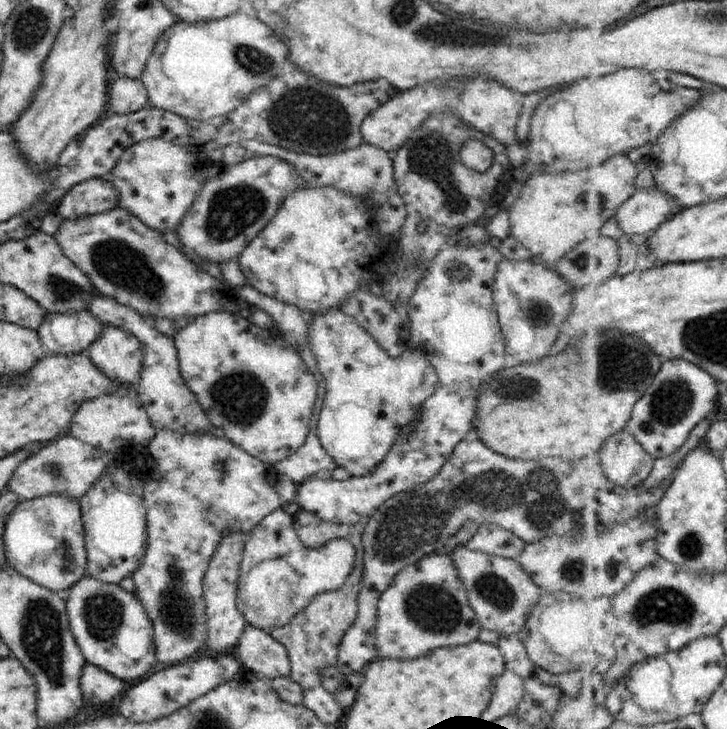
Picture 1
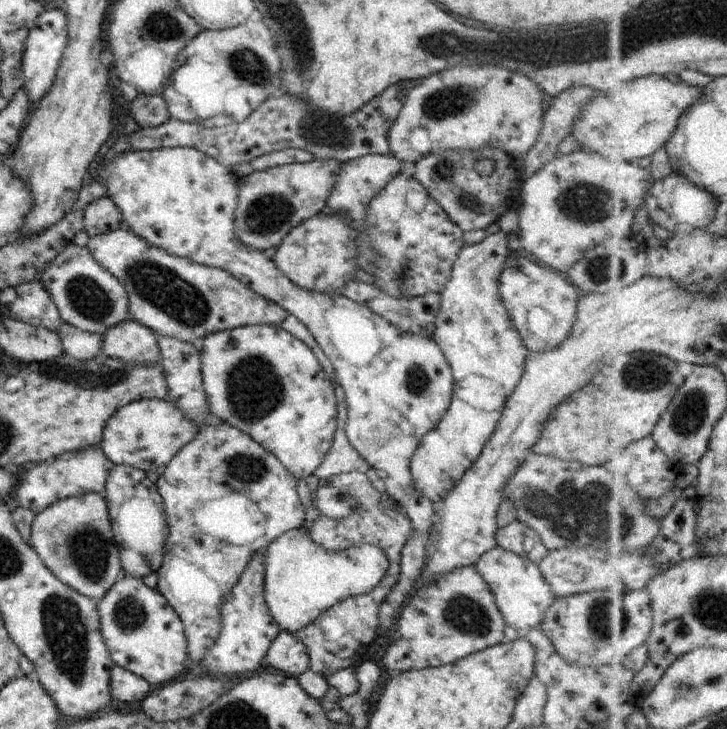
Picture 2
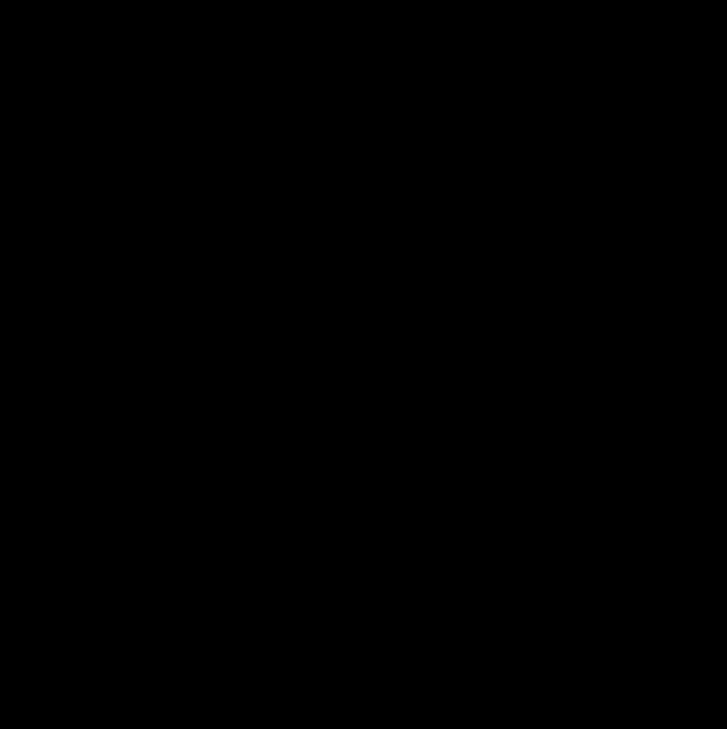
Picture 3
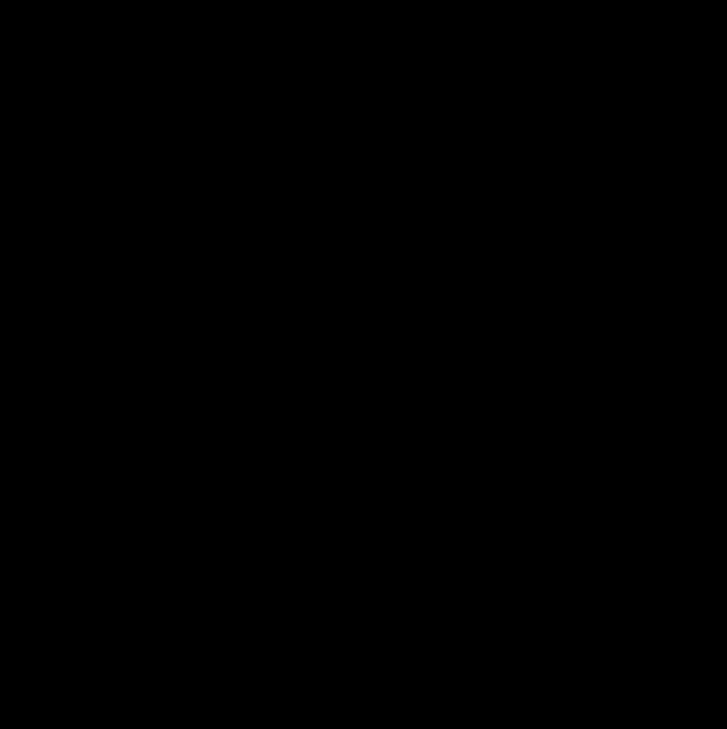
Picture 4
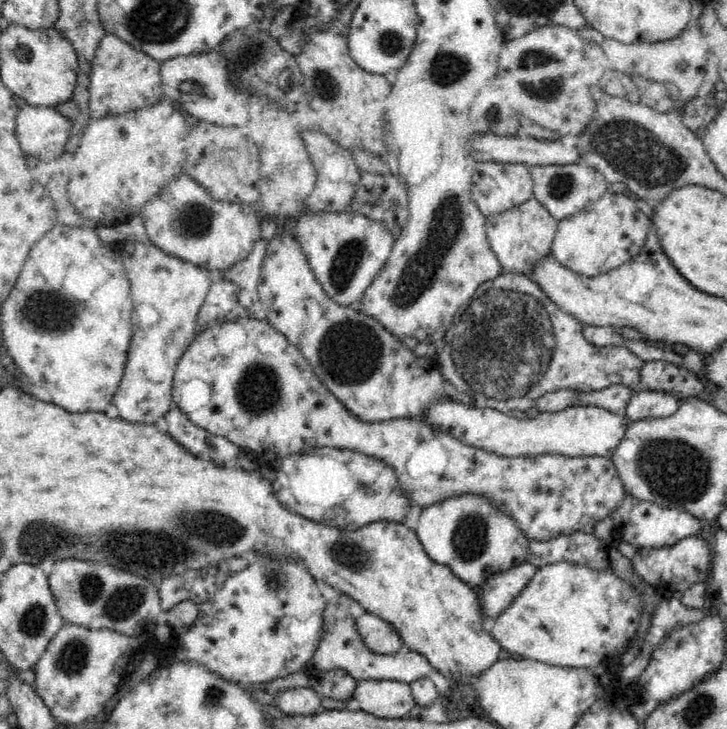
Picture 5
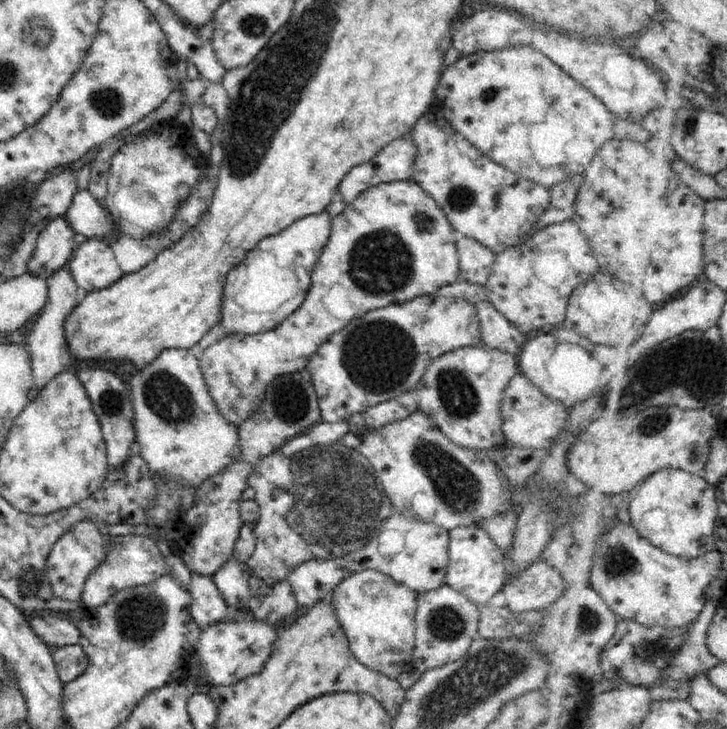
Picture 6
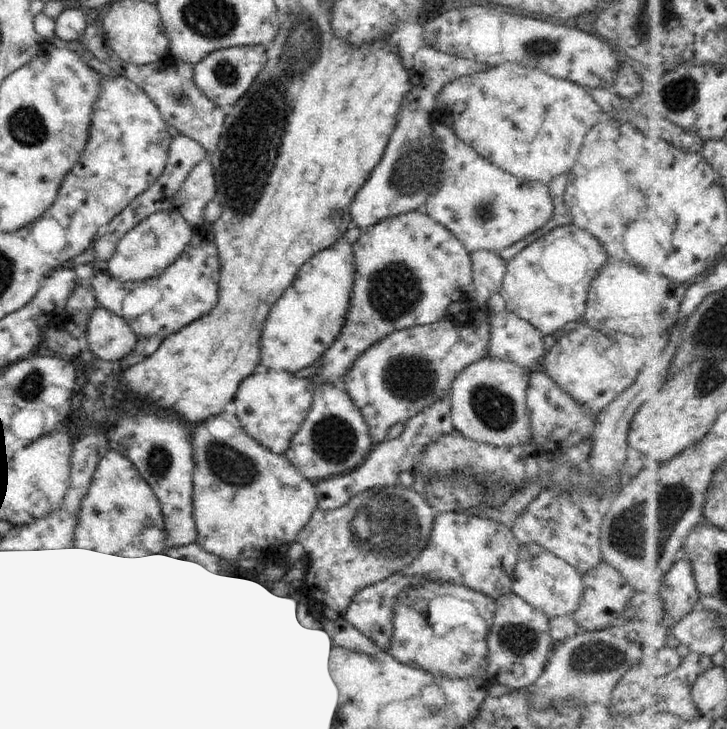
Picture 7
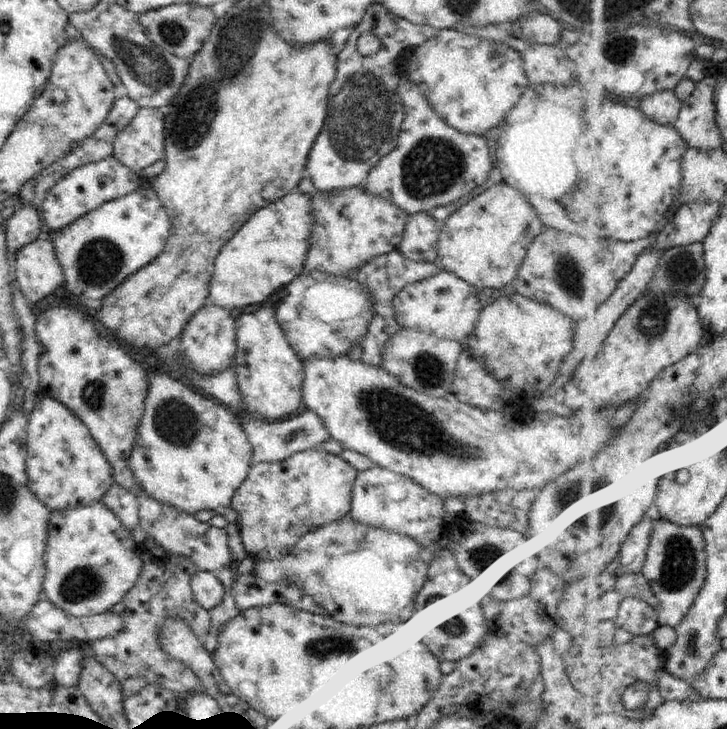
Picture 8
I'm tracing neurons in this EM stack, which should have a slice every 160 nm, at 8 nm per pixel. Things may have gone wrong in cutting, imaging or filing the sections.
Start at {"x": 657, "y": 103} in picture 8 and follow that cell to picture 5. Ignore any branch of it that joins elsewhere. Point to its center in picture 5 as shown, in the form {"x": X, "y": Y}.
{"x": 121, "y": 76}

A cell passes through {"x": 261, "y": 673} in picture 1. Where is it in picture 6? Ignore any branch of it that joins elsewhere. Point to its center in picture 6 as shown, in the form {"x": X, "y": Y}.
{"x": 207, "y": 607}

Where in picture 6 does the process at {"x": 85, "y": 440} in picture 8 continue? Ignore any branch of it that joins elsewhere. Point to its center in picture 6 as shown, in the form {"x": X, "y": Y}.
{"x": 54, "y": 456}

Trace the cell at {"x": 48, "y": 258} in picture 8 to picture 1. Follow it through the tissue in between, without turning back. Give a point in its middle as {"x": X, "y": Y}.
{"x": 121, "y": 356}

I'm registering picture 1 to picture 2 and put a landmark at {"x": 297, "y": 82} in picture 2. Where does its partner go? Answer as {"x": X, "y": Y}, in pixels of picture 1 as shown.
{"x": 277, "y": 75}

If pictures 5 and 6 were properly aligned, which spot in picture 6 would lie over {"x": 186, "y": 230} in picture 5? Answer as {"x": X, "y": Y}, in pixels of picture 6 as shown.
{"x": 555, "y": 250}

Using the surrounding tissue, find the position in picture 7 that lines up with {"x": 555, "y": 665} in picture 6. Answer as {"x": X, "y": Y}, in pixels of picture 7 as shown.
{"x": 642, "y": 651}

